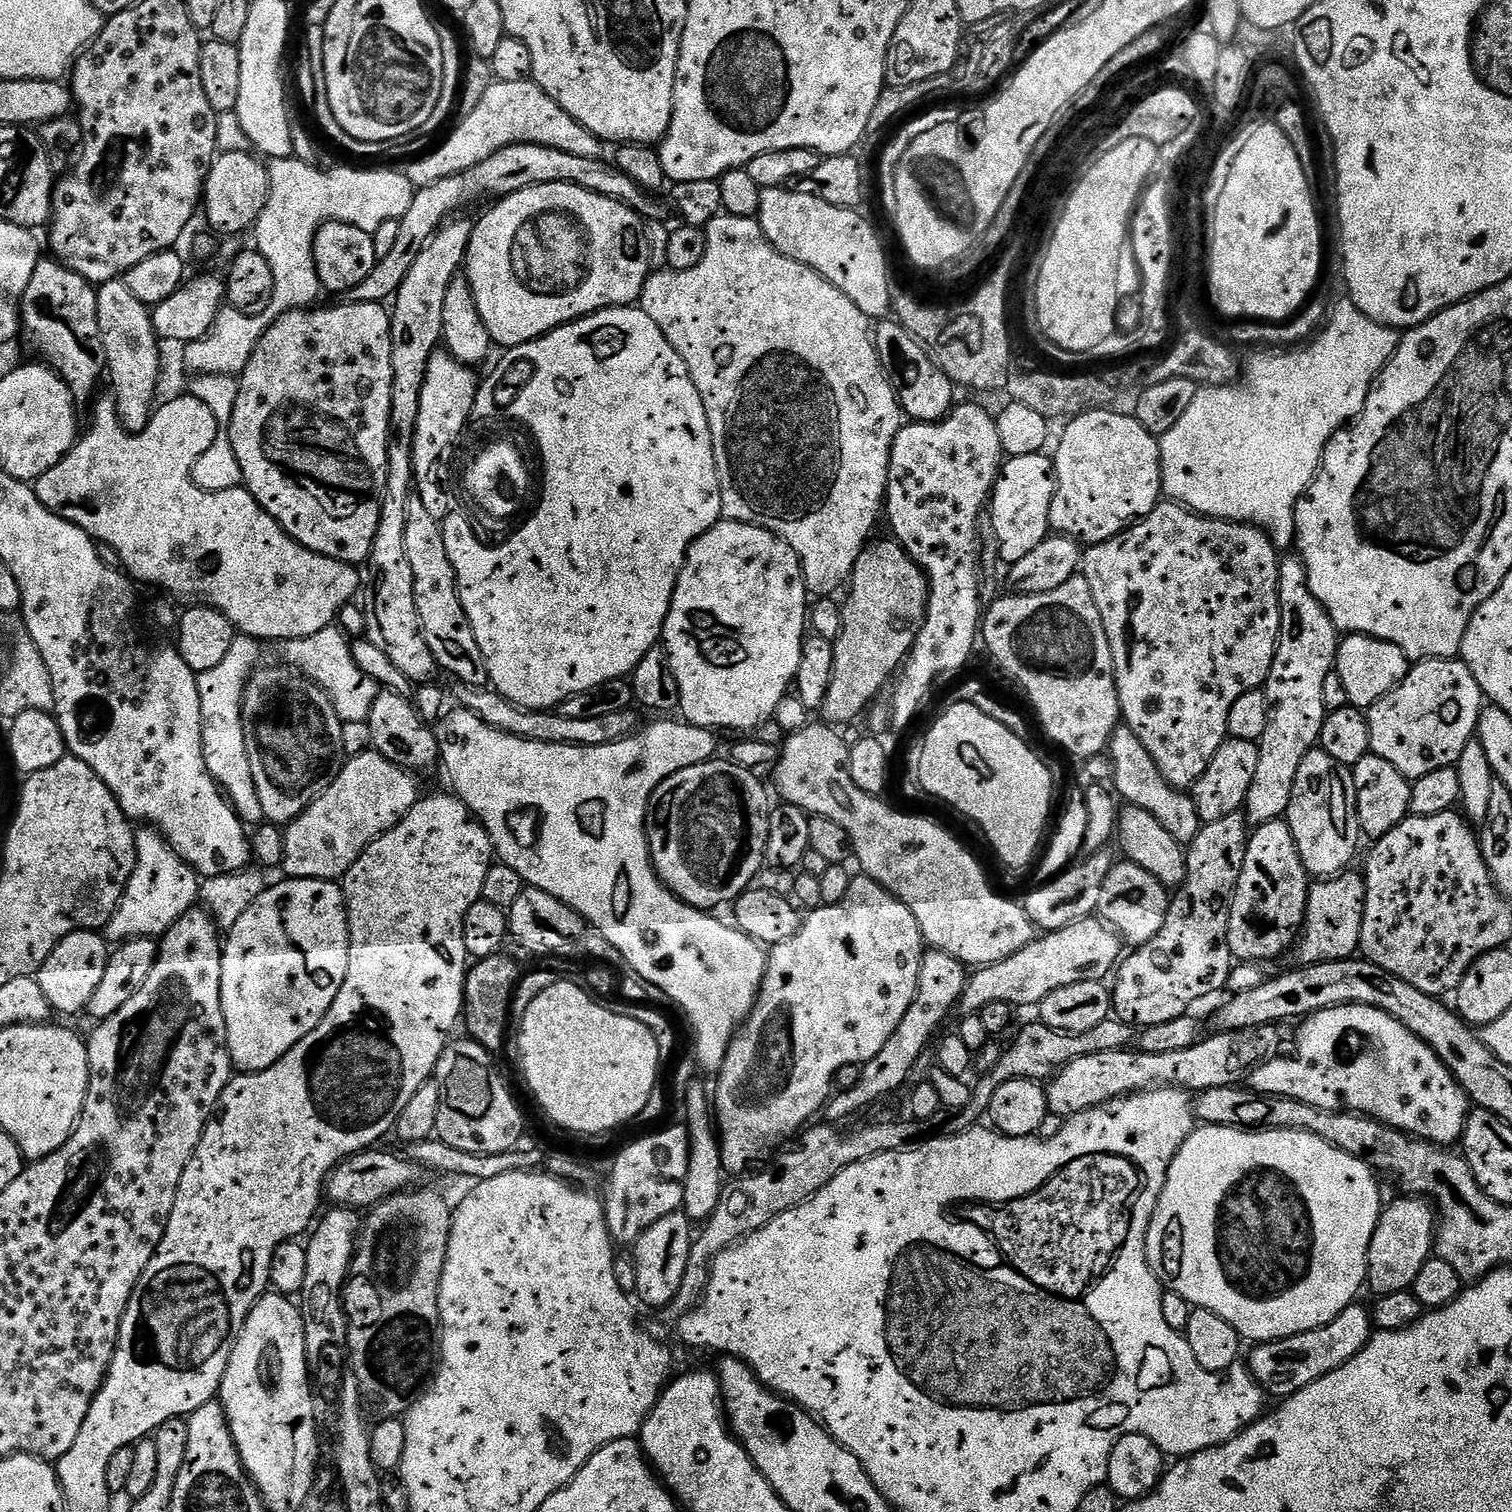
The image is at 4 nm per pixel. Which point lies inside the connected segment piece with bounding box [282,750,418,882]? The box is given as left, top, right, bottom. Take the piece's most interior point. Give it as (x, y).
(371, 795)

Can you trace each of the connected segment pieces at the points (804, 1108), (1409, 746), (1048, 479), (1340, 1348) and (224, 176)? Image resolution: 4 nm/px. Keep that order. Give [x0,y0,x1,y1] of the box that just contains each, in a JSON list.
[[714,874,926,1173],[1367,658,1486,782],[990,452,1056,566],[1246,1302,1373,1398],[202,150,268,237]]

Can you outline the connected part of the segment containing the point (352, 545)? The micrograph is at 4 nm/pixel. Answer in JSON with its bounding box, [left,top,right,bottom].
[226,302,392,566]

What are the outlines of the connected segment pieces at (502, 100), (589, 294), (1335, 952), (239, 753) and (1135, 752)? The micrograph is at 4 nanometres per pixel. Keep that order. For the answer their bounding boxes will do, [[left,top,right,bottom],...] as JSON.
[[406,80,605,189],[466,184,653,349],[1295,870,1366,964],[196,635,265,826],[1106,726,1202,846]]

